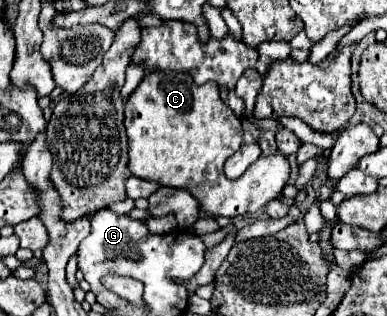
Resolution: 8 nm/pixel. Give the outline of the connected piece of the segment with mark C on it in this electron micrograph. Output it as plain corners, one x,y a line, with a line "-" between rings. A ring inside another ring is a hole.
162,71
146,75
144,81
136,87
136,91
126,101
124,125
130,145
130,171
132,175
154,181
162,187
188,189
198,199
200,209
212,217
236,217
244,213
256,213
270,199
276,199
284,189
288,181
286,159
280,153
275,153
272,157
260,156
250,169
246,169
246,173
240,179
230,181
224,175
222,165
240,147
242,121
220,99
218,93
220,91
216,83
196,85
190,75
186,77
182,73
162,73

